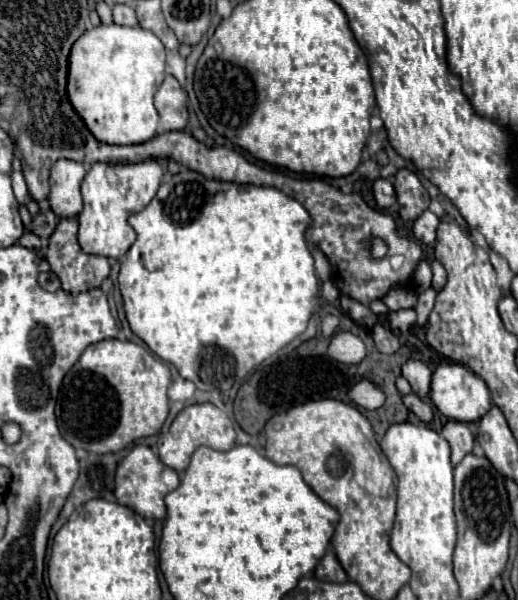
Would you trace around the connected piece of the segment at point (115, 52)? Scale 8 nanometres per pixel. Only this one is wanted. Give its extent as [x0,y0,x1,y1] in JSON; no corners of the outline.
[68,24,166,144]

